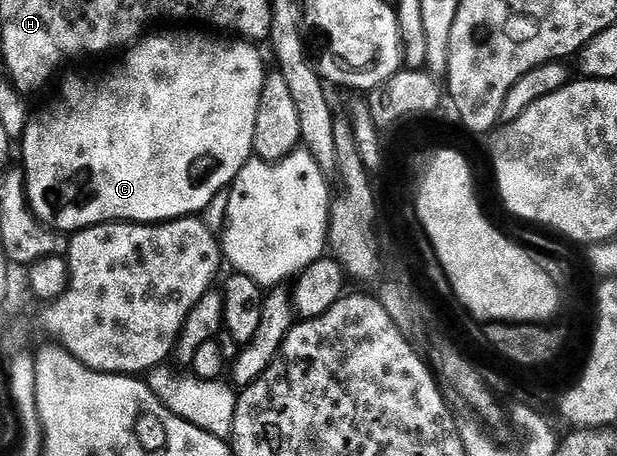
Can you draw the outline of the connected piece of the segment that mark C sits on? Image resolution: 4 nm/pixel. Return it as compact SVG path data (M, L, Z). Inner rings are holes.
M163 30L160 36L144 35L138 44L126 53L123 64L119 64L104 80L90 84L87 80L67 80L59 92L59 101L48 106L44 112L30 117L27 129L23 131L23 161L27 185L27 204L35 217L56 232L74 234L95 224L112 222L134 222L136 224L158 224L164 220L179 220L183 216L202 213L212 202L214 195L223 189L230 189L237 174L252 159L253 126L257 126L257 105L263 89L265 67L254 43L241 38L216 38L199 30Z

